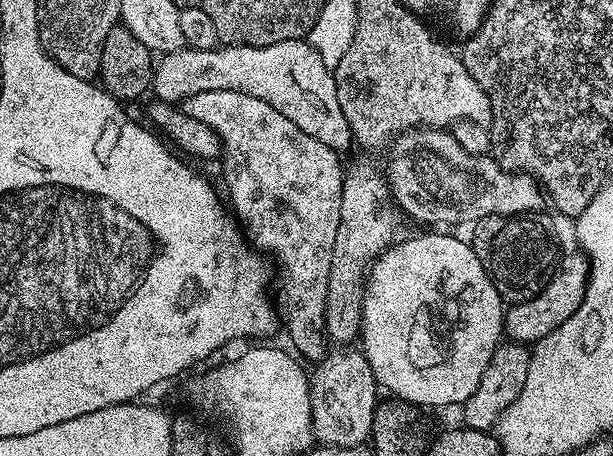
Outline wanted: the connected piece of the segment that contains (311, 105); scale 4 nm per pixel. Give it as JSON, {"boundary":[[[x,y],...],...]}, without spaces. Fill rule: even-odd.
{"boundary":[[[280,40],[280,44],[267,46],[227,46],[219,45],[213,50],[191,50],[183,48],[171,54],[161,55],[154,67],[152,94],[157,101],[181,104],[187,98],[196,96],[196,92],[212,92],[213,90],[231,90],[244,92],[248,96],[256,96],[256,100],[264,100],[264,104],[272,104],[276,112],[288,116],[300,132],[308,132],[320,144],[328,148],[345,152],[352,146],[352,135],[348,128],[348,120],[344,120],[344,112],[340,108],[340,100],[336,100],[336,80],[331,67],[324,64],[320,52],[310,46],[309,41]]]}

